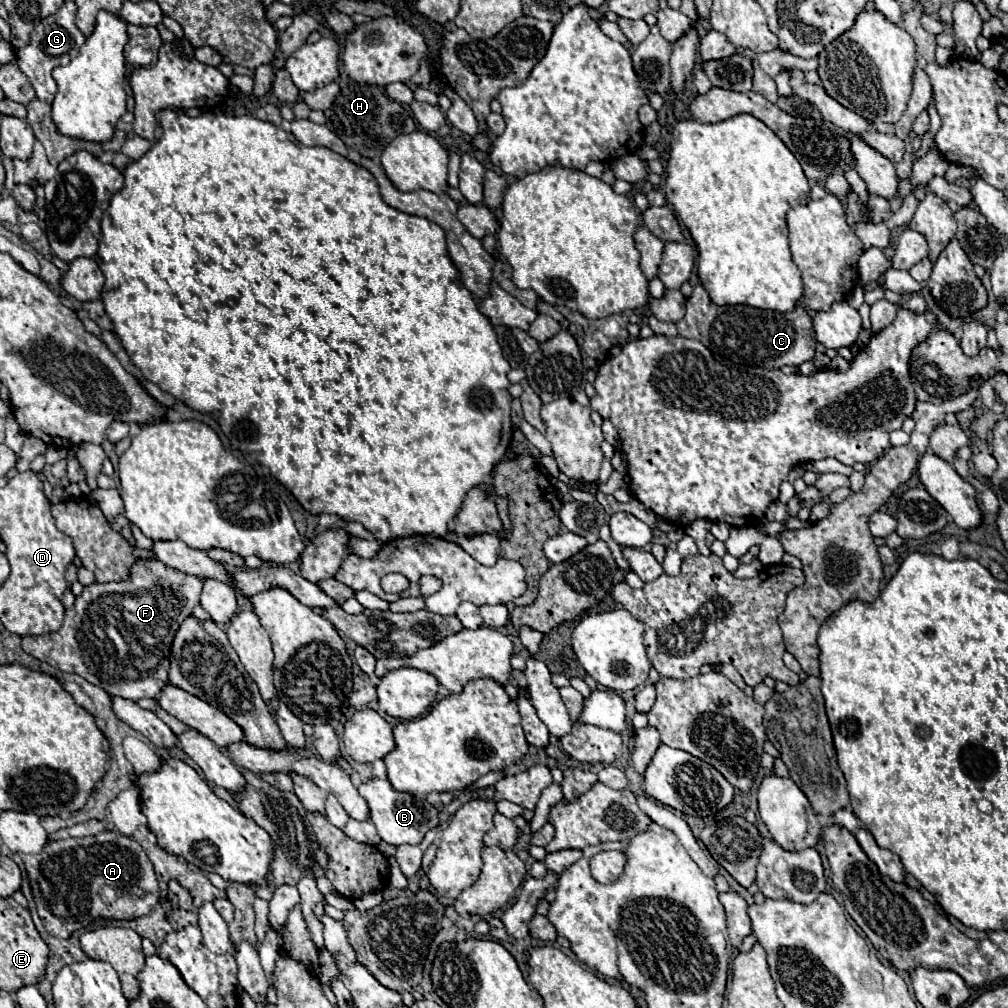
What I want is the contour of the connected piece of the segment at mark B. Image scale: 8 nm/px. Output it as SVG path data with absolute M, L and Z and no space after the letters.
M372 778L364 784L358 786L358 792L360 796L368 802L368 808L370 808L370 820L372 824L376 826L380 838L388 844L394 844L394 846L400 846L400 844L418 844L424 834L438 826L438 810L428 804L428 800L424 796L412 796L412 794L406 794L406 792L396 792L388 780L378 780L378 778Z

